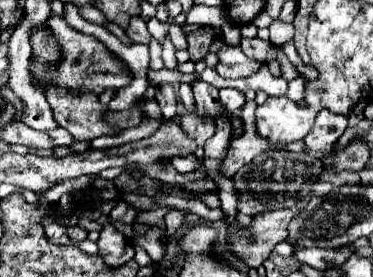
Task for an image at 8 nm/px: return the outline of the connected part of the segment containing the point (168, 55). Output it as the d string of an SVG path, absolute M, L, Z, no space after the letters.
M165 36L165 40L163 40L161 48L163 48L163 62L165 62L165 68L175 70L175 68L177 68L177 60L175 60L175 46L173 46L173 42L171 42L171 38L169 38L169 36Z

